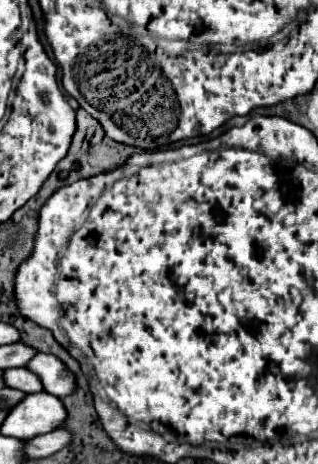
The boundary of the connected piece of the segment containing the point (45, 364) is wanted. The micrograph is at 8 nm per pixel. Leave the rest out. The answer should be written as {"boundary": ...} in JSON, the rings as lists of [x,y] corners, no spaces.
{"boundary":[[[38,353],[26,367],[30,371],[34,371],[36,375],[40,375],[44,391],[48,391],[52,395],[66,397],[66,395],[70,395],[70,391],[76,391],[74,373],[70,373],[68,367],[64,363],[60,363],[60,359],[56,359],[54,355]]]}

